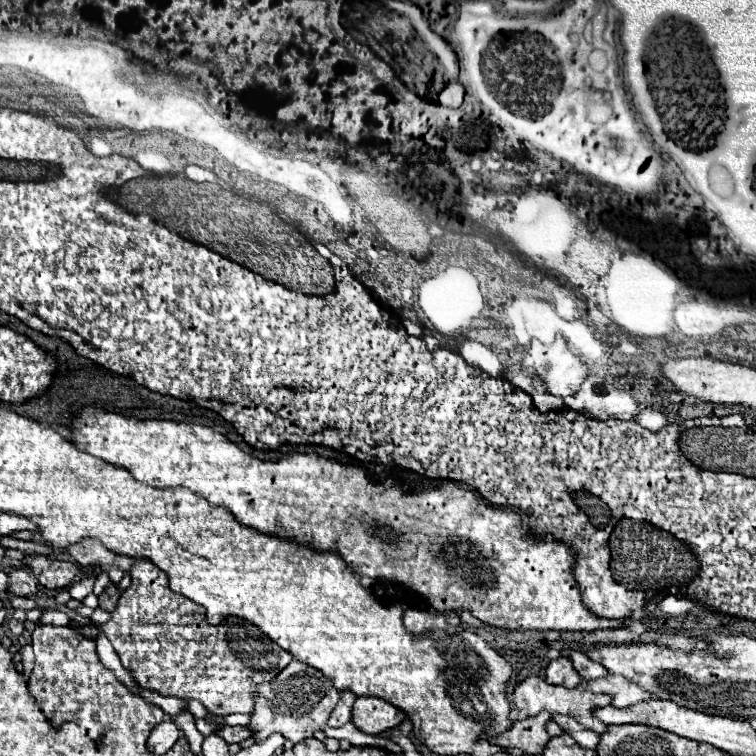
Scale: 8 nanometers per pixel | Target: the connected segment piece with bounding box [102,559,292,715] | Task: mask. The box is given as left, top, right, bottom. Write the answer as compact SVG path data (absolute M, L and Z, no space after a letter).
M138 559L130 569L132 583L120 595L112 619L102 625L106 637L114 645L120 661L126 669L132 669L134 679L148 689L156 689L162 695L174 695L184 699L198 699L208 713L232 715L232 713L252 713L252 687L276 677L290 661L292 655L282 647L276 647L258 627L244 623L244 619L228 619L220 627L212 627L204 619L204 607L176 595L168 585L168 575L160 567L152 567L146 559Z

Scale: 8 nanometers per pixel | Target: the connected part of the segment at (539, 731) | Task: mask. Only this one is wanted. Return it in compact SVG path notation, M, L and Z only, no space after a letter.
M542 711L536 717L528 717L524 721L512 723L512 727L504 731L500 737L490 737L490 739L504 749L520 749L522 753L528 755L540 755L550 739L544 727L548 719L550 713Z

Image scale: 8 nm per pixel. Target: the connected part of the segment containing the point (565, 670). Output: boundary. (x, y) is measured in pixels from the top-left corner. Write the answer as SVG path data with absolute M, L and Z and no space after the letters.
M558 657L558 659L550 661L550 665L546 669L546 681L572 689L572 687L578 687L582 683L582 677L572 667L572 661L568 657Z

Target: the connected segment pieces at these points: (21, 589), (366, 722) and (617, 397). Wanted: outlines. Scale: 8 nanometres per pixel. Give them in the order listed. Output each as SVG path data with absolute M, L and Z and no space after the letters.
M18 569L10 573L10 587L8 591L16 595L38 595L40 585L38 579L28 569Z
M358 697L352 711L354 725L368 735L378 735L382 731L398 727L404 717L404 711L390 703L384 703L378 697Z
M590 375L580 385L580 389L564 399L566 407L578 413L604 419L604 417L618 417L618 419L632 419L638 415L638 403L630 397L626 389L616 389L614 385L606 383L604 379Z

